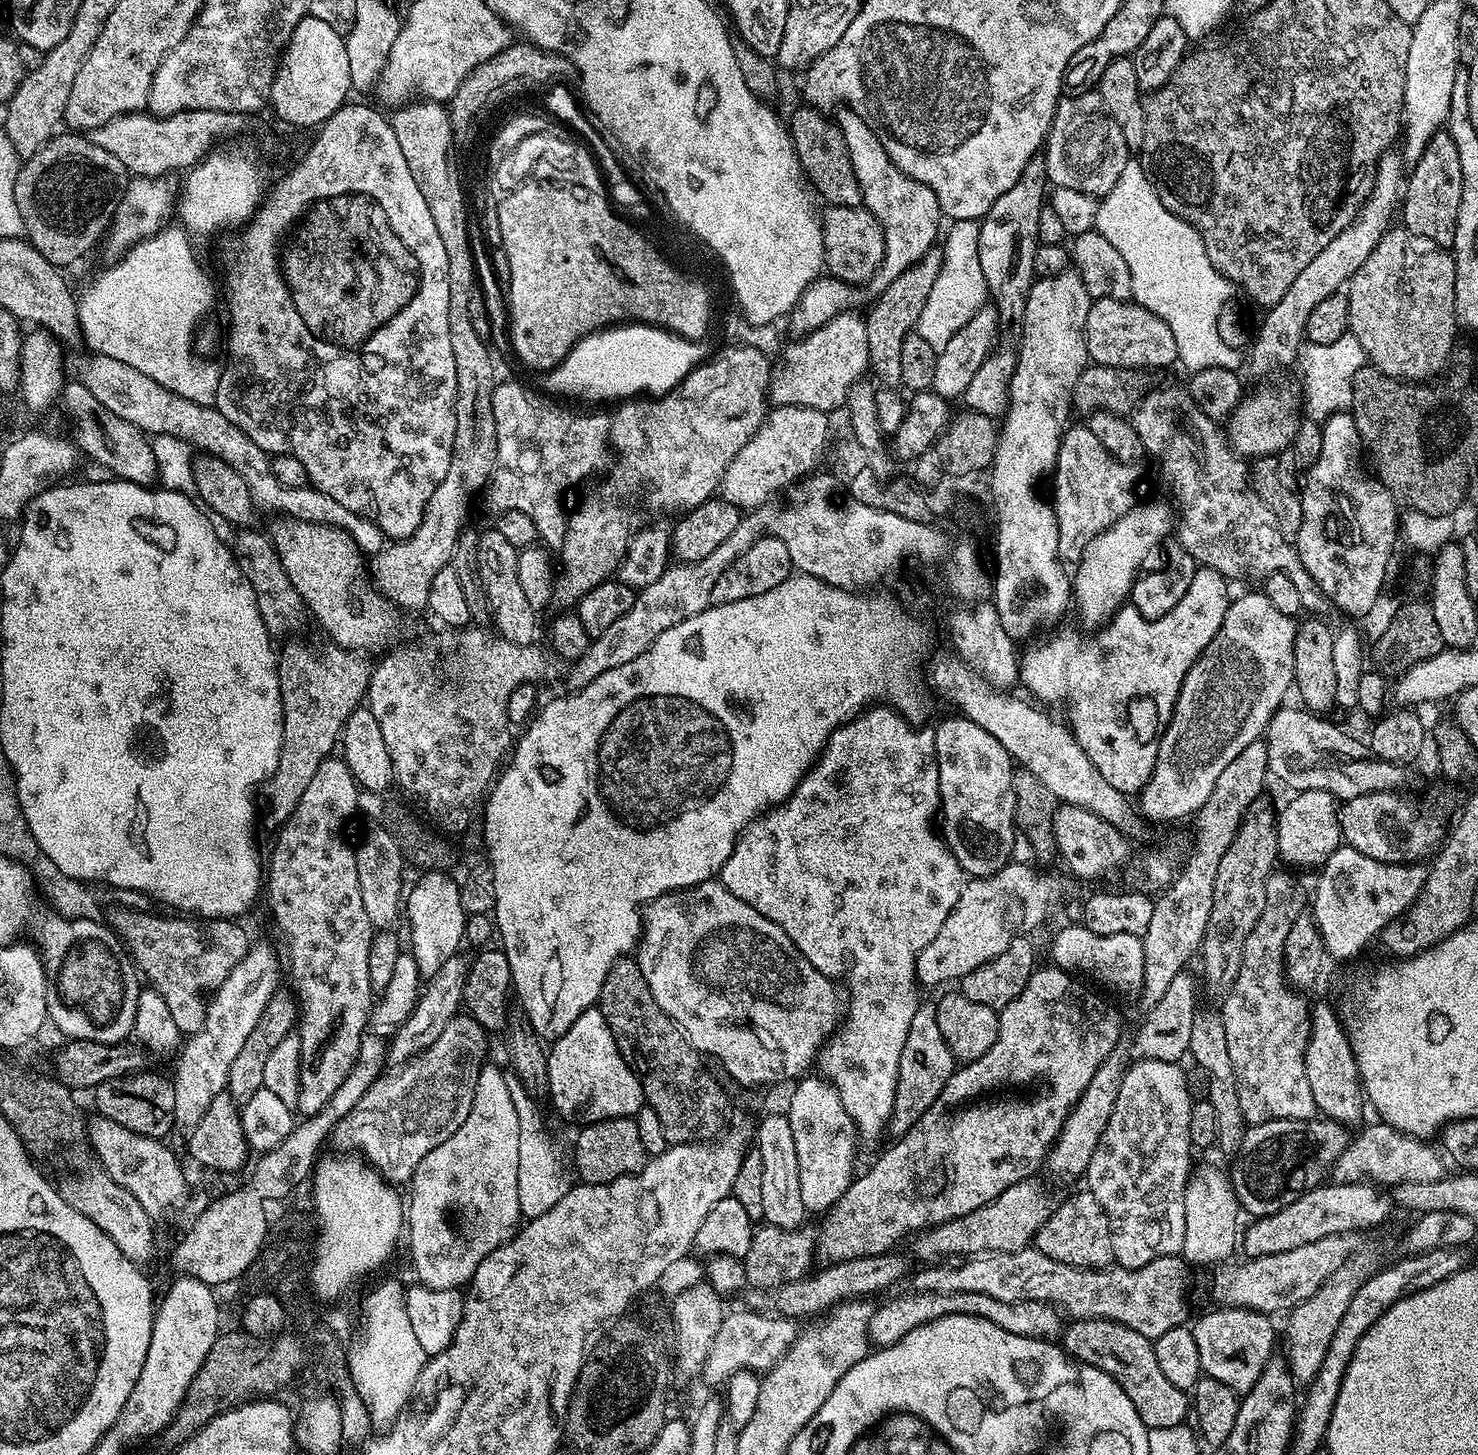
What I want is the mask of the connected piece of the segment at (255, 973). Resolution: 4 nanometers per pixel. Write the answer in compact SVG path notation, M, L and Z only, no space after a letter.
M260 944L249 947L248 952L230 970L226 982L218 986L208 1001L206 1018L197 1032L191 1033L183 1041L179 1051L180 1062L176 1066L176 1076L171 1077L174 1086L174 1114L176 1124L190 1130L199 1120L204 1109L214 1097L228 1087L228 1071L230 1062L234 1062L238 1050L242 1050L242 1042L250 1036L250 1030L263 1020L266 1006L277 995L276 975L280 972L280 964L276 956Z

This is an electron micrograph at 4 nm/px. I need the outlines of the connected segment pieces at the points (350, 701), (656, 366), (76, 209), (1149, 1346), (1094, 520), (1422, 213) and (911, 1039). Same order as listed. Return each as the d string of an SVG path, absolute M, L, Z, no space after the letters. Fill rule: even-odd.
M289 639L283 649L282 647L278 652L278 667L280 670L280 697L282 698L282 746L280 747L280 757L278 758L278 766L271 779L259 785L258 791L254 797L256 807L258 809L258 824L259 827L264 827L266 831L272 832L271 834L279 833L283 828L284 823L290 819L294 814L294 810L298 806L298 802L302 802L302 793L306 790L306 786L310 786L310 778L314 778L314 770L318 770L318 766L333 753L332 747L337 747L340 733L344 730L344 724L350 718L352 711L361 707L362 701L365 699L368 691L368 679L372 677L372 668L363 660L363 655L357 654L355 651L341 648L339 646L327 646L328 648L315 648L312 644L307 644L304 640Z
M653 325L612 326L584 336L570 354L543 375L541 389L548 394L588 402L628 400L650 394L655 386L676 387L707 357L699 341L687 340Z
M63 134L53 136L34 155L27 157L21 163L20 171L16 173L16 181L14 182L14 202L18 202L18 214L22 214L22 222L24 223L24 231L28 243L32 244L38 250L38 254L42 254L42 258L46 258L50 263L57 266L65 266L64 264L72 264L75 260L82 259L99 242L100 235L103 232L105 235L109 231L118 206L124 197L124 189L130 183L130 173L122 166L122 162L118 162L118 158L114 158L114 154L108 153L107 150L102 150L102 146L94 146L94 142L87 135L68 135L72 136L63 136Z
M1073 1319L1068 1323L1062 1328L1064 1351L1071 1359L1088 1364L1091 1368L1101 1368L1106 1375L1114 1378L1114 1382L1122 1386L1126 1398L1134 1402L1134 1410L1138 1410L1138 1418L1142 1418L1147 1428L1178 1427L1189 1419L1189 1393L1174 1386L1162 1375L1158 1358L1154 1358L1153 1341L1138 1334L1138 1330L1130 1330L1130 1326L1109 1320Z
M1087 423L1075 424L1061 438L1054 471L1056 489L1051 496L1058 522L1058 556L1065 566L1079 564L1089 542L1133 508L1134 500L1128 491L1136 484L1137 470L1112 457L1106 446L1094 438Z
M1447 130L1436 132L1430 138L1422 158L1411 165L1402 188L1402 226L1410 234L1426 238L1441 246L1451 245L1458 206L1462 202L1462 165L1458 163L1458 146Z
M921 1003L914 1010L914 1018L910 1018L906 1046L902 1046L898 1082L894 1090L894 1106L887 1127L889 1133L893 1132L893 1137L899 1138L906 1135L936 1105L941 1094L949 1087L953 1079L952 1071L955 1068L958 1068L958 1061L952 1057L950 1046L946 1046L942 1038L942 1030L938 1030L935 1003ZM948 1079L950 1079L949 1084Z

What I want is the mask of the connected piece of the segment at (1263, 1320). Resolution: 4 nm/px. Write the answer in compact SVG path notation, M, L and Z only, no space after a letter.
M1222 1306L1216 1311L1218 1312L1206 1313L1197 1324L1191 1325L1194 1342L1198 1342L1201 1373L1218 1382L1224 1382L1226 1386L1230 1386L1230 1390L1234 1390L1237 1394L1245 1394L1254 1386L1268 1360L1273 1358L1272 1347L1276 1344L1276 1332L1272 1329L1271 1322L1268 1321L1271 1319L1263 1312L1254 1311L1253 1308L1226 1308Z

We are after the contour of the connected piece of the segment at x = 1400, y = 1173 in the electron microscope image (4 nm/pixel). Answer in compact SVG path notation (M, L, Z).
M1375 1122L1360 1137L1353 1139L1348 1150L1332 1169L1330 1176L1337 1184L1365 1182L1379 1182L1395 1186L1410 1182L1438 1182L1446 1176L1444 1170L1445 1157L1439 1151L1431 1148L1431 1143L1421 1137L1408 1136L1399 1132L1394 1126L1383 1122Z

